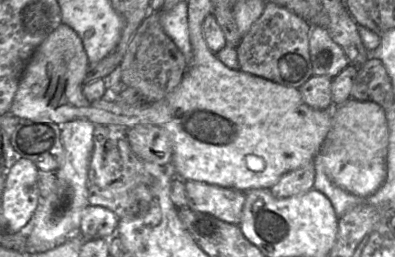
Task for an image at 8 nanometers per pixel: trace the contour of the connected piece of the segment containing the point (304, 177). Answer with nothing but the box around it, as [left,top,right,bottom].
[270,160,315,199]

